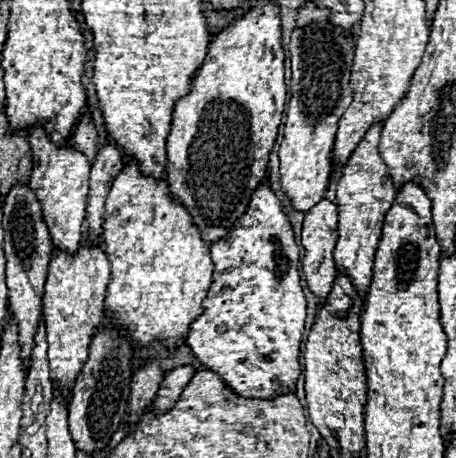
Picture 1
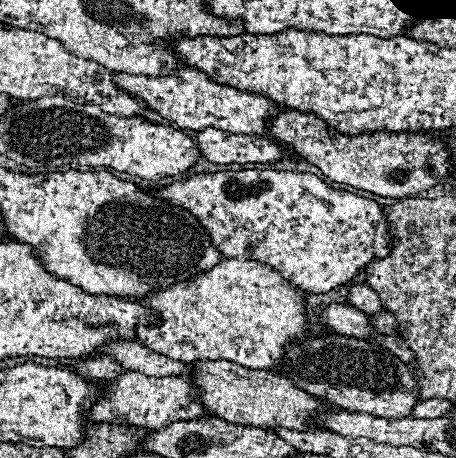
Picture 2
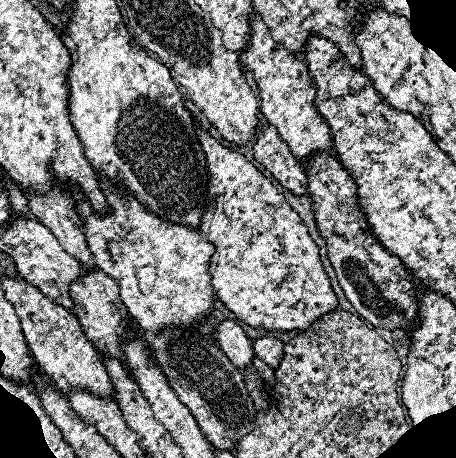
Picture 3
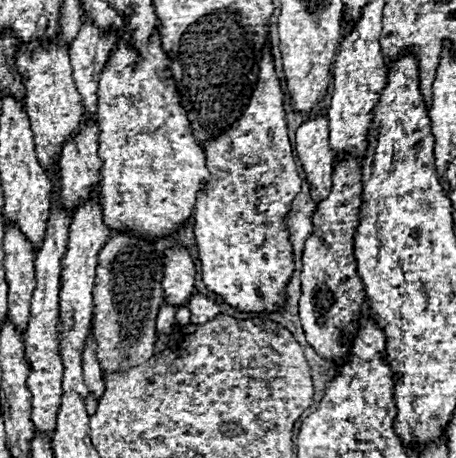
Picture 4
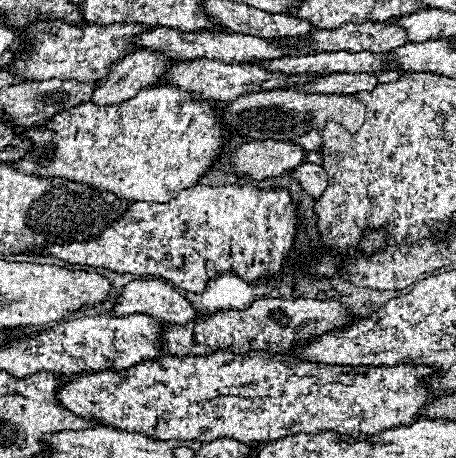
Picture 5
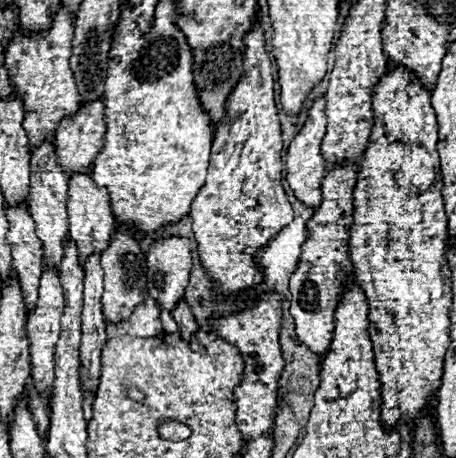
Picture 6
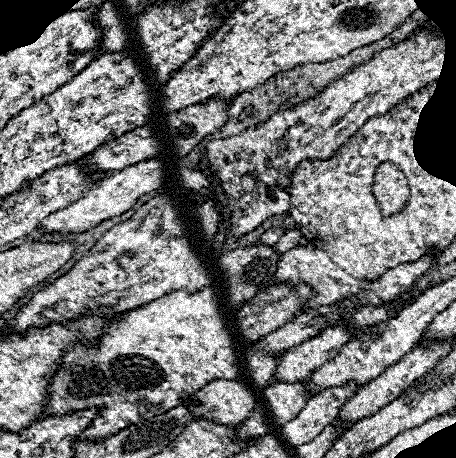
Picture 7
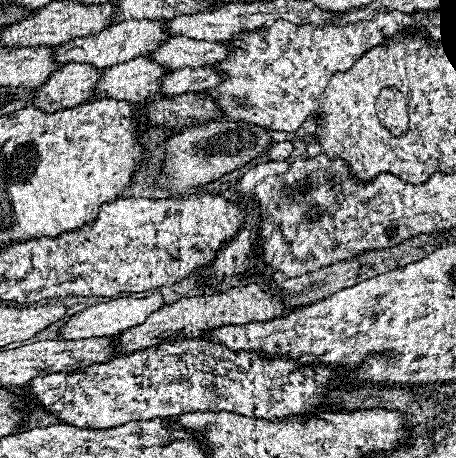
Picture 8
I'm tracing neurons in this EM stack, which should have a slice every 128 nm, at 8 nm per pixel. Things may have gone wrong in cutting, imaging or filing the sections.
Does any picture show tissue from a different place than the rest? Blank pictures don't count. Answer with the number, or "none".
none

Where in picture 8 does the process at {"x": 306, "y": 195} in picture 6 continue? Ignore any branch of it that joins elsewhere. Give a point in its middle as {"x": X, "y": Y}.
{"x": 111, "y": 319}

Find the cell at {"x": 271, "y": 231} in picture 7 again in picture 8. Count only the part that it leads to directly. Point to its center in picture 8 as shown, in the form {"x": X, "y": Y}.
{"x": 280, "y": 151}

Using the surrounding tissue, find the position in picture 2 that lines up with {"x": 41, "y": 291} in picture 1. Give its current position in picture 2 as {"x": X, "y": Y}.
{"x": 270, "y": 434}

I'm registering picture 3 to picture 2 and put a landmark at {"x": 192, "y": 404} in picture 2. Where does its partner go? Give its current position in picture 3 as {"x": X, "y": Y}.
{"x": 79, "y": 308}

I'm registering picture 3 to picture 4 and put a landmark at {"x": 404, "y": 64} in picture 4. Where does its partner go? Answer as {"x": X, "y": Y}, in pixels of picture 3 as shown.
{"x": 305, "y": 32}

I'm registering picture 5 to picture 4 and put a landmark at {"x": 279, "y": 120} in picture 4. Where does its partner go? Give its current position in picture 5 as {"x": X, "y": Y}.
{"x": 133, "y": 263}

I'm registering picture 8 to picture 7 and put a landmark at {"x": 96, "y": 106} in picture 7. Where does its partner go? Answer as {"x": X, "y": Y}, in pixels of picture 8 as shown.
{"x": 177, "y": 380}

